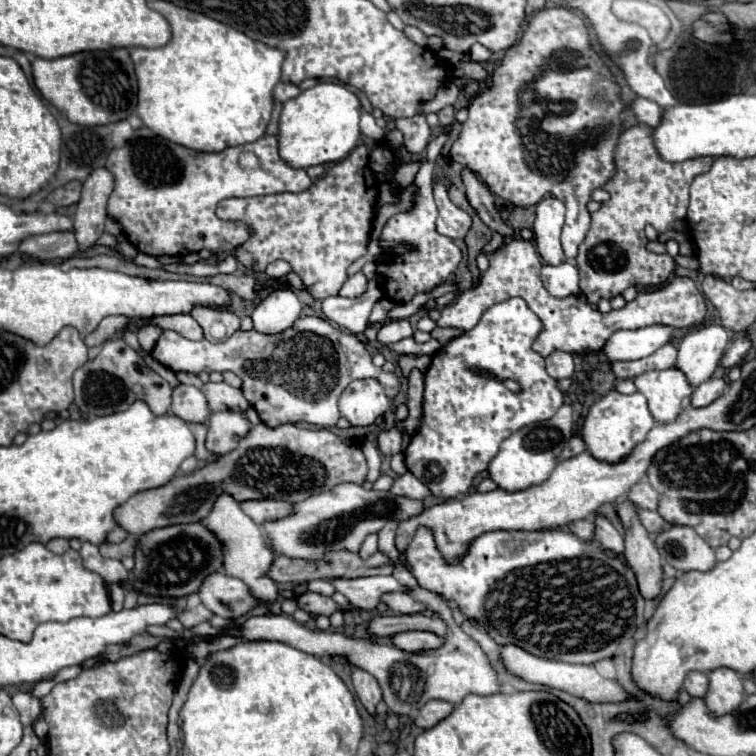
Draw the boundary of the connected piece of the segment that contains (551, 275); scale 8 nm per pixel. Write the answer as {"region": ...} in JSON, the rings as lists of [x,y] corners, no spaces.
{"region":[[[562,262],[558,266],[542,266],[542,282],[544,288],[556,296],[556,298],[566,298],[566,296],[578,296],[580,288],[578,288],[578,270],[574,264]]]}

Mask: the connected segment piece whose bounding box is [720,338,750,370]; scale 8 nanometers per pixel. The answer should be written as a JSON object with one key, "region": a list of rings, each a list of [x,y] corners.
{"region":[[[738,338],[738,340],[734,340],[734,344],[730,346],[730,350],[726,352],[726,356],[722,358],[720,364],[728,370],[728,368],[740,364],[742,358],[744,358],[744,354],[746,354],[748,350],[750,350],[750,340],[748,340],[748,338]]]}

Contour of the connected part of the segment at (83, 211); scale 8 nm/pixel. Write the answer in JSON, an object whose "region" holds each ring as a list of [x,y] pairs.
{"region":[[[96,168],[82,186],[82,198],[76,204],[74,230],[80,250],[92,248],[104,232],[106,204],[114,190],[114,176],[106,168]]]}

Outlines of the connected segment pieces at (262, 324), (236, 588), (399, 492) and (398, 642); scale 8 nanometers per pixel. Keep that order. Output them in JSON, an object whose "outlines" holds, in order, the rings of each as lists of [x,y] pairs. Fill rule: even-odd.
{"outlines":[[[[290,288],[270,292],[252,312],[254,330],[262,334],[280,334],[288,330],[300,316],[300,302]]],[[[214,572],[214,576],[202,584],[202,592],[198,592],[198,596],[208,610],[232,622],[262,604],[240,578],[226,576],[224,572]]],[[[406,472],[402,476],[396,476],[390,492],[394,496],[406,496],[406,498],[416,498],[416,500],[422,500],[430,494],[430,490],[410,472]]],[[[400,632],[394,636],[394,646],[406,650],[406,652],[422,652],[422,650],[434,650],[444,646],[444,638],[434,632]]]]}

